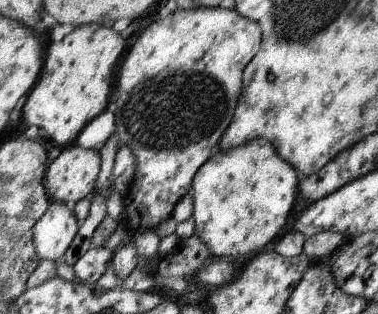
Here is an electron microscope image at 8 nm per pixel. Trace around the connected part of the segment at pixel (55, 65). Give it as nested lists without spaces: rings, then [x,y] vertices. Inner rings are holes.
[[[95,22],[77,26],[61,41],[51,43],[44,73],[23,107],[25,123],[43,129],[49,142],[60,149],[75,144],[81,129],[105,111],[113,87],[115,67],[123,51],[123,37],[112,27]]]

